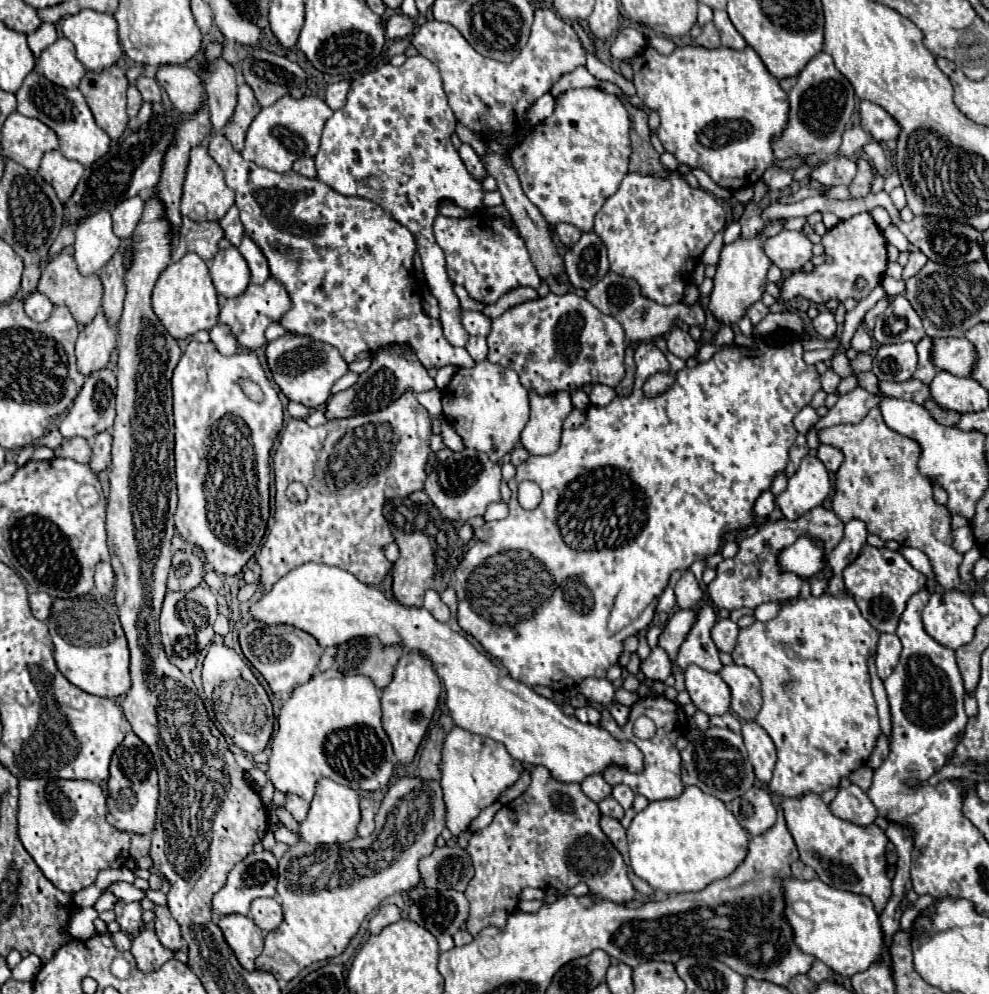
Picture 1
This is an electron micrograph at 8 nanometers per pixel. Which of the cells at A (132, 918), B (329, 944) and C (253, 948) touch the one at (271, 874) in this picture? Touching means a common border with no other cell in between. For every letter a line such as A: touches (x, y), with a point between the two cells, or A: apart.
A: apart
B: touches (277, 878)
C: touches (232, 913)

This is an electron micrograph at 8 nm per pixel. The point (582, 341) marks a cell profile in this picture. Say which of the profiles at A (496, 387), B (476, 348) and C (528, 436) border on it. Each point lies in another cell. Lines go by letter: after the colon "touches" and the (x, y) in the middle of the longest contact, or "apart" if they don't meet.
A: touches (512, 370)
B: touches (487, 347)
C: touches (549, 393)

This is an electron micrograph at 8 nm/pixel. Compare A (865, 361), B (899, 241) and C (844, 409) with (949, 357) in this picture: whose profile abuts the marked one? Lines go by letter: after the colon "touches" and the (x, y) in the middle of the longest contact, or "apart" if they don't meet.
A: apart
B: apart
C: apart

